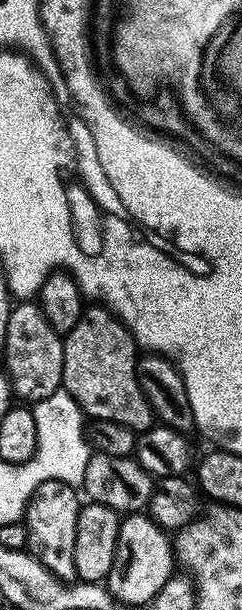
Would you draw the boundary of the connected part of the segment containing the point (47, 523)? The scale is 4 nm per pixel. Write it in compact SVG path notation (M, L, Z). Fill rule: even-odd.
M61 481L42 483L28 501L26 524L28 527L28 548L49 571L63 581L77 580L74 571L74 531L78 531L78 515L82 504L77 486Z

